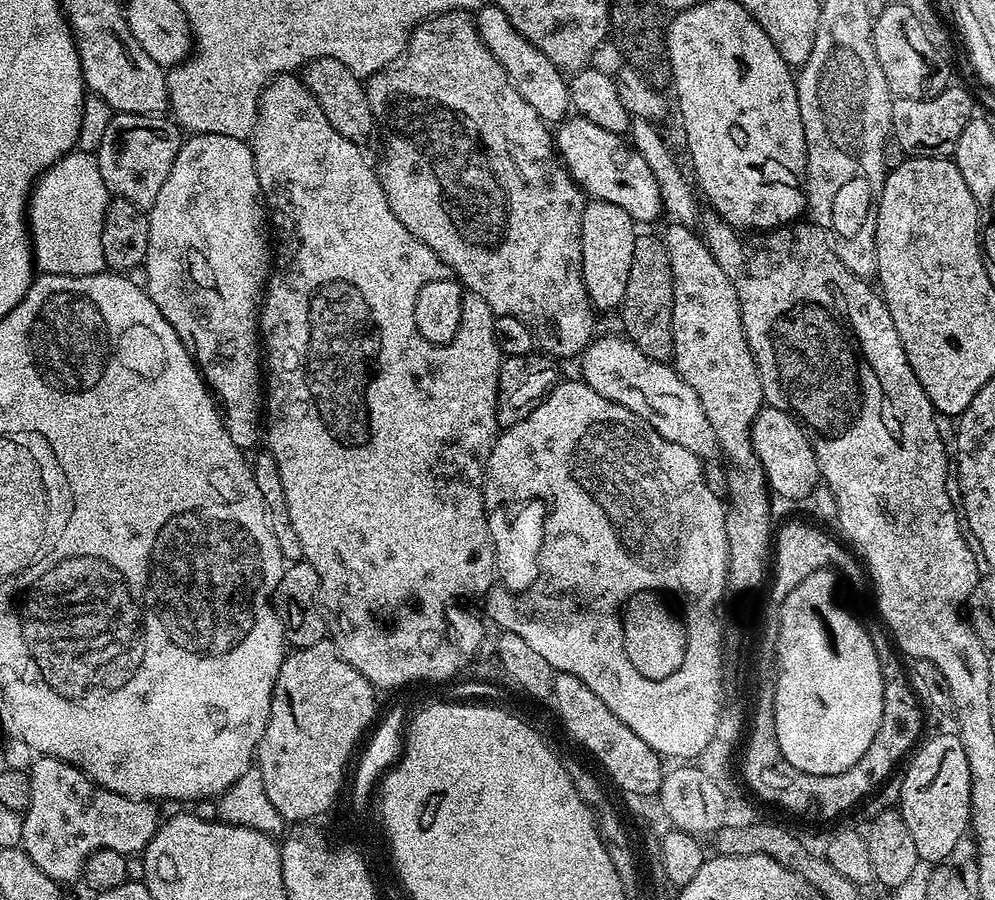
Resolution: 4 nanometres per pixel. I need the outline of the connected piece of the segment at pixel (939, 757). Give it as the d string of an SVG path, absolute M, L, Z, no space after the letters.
M951 735L925 739L911 753L908 769L902 772L898 811L906 822L906 830L910 830L918 858L928 866L947 861L944 859L959 846L960 839L969 835L972 823L970 762L966 762L966 750L959 735Z

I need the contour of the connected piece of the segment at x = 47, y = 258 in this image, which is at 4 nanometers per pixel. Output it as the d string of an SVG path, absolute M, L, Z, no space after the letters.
M73 150L50 166L32 185L26 219L32 237L34 264L41 273L89 276L105 271L102 252L103 218L110 193L91 152Z

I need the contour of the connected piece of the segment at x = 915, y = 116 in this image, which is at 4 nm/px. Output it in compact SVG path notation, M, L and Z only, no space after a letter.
M955 86L944 88L942 94L938 94L934 98L902 98L897 96L893 99L890 110L890 118L892 119L891 139L896 140L898 146L902 146L904 155L908 158L918 156L951 157L955 153L958 138L962 138L962 130L966 130L966 126L974 118L972 100L974 104L974 96L972 98L966 89L955 88Z

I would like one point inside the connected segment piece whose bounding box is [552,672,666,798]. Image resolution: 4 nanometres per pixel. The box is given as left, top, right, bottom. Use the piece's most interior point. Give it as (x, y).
(636, 766)

